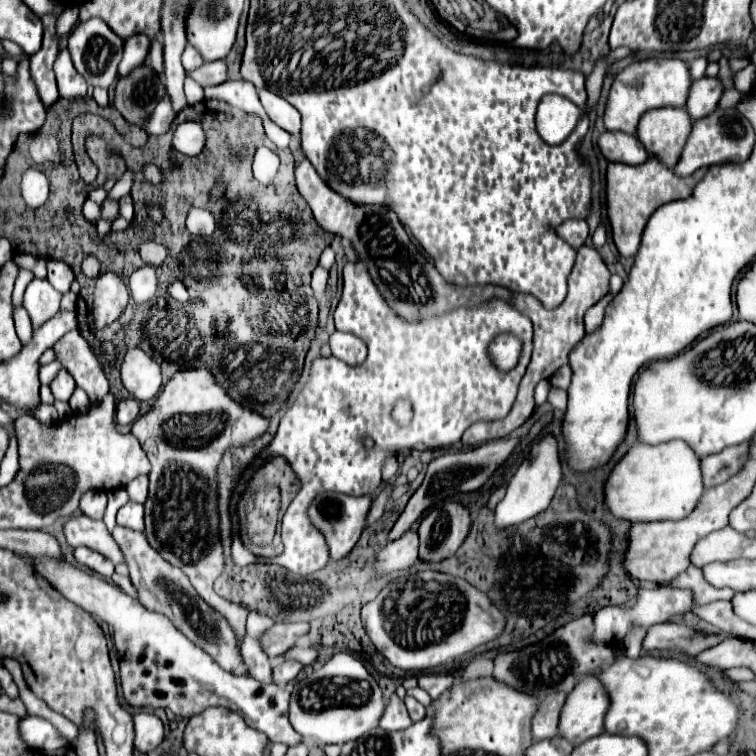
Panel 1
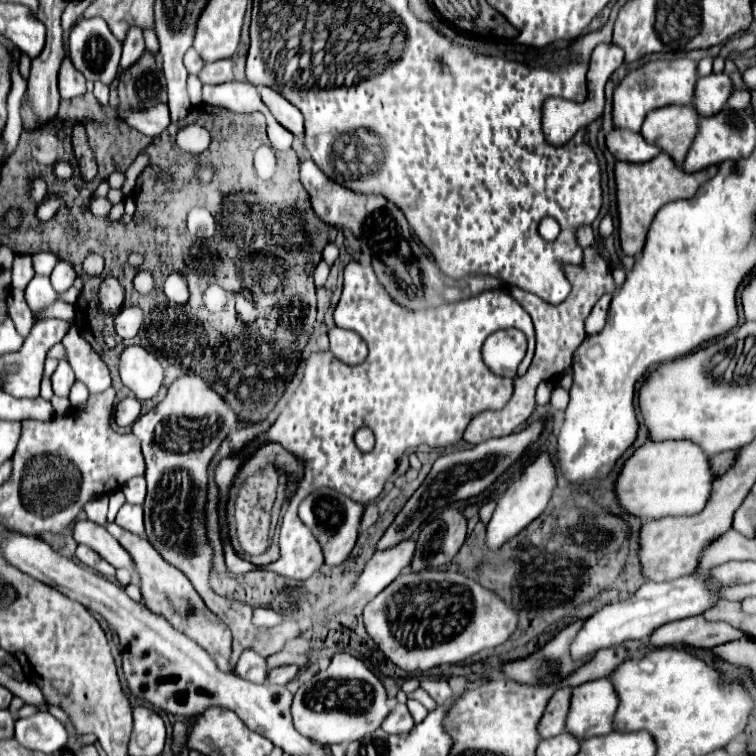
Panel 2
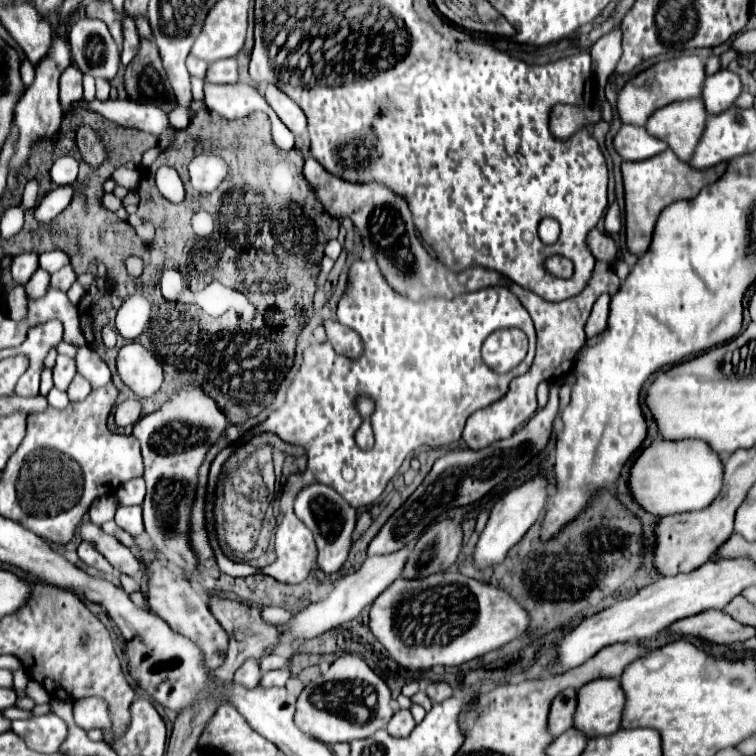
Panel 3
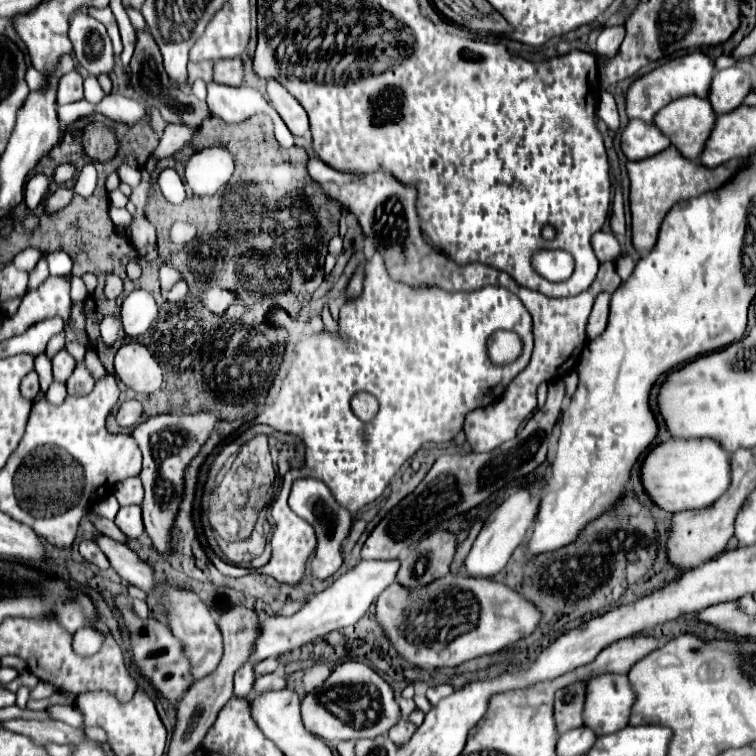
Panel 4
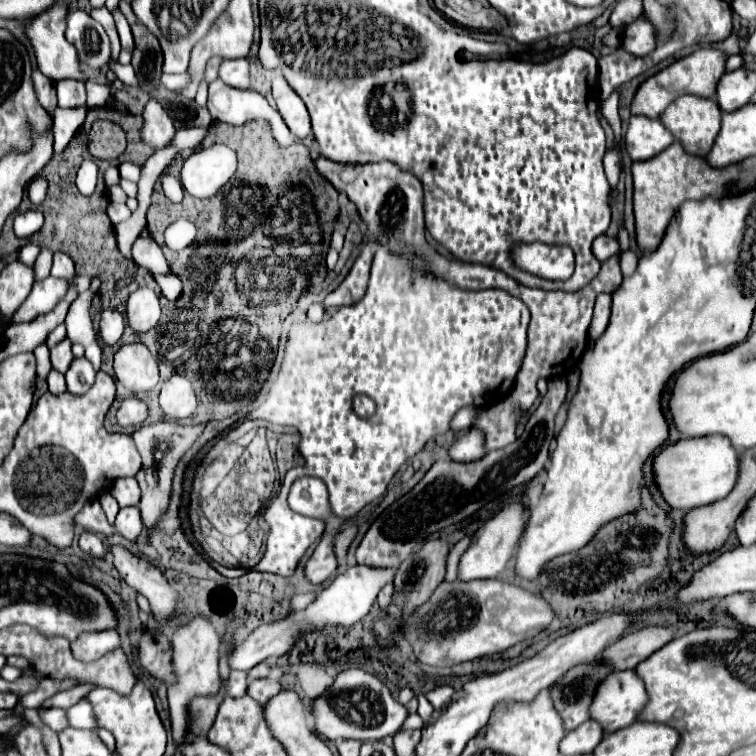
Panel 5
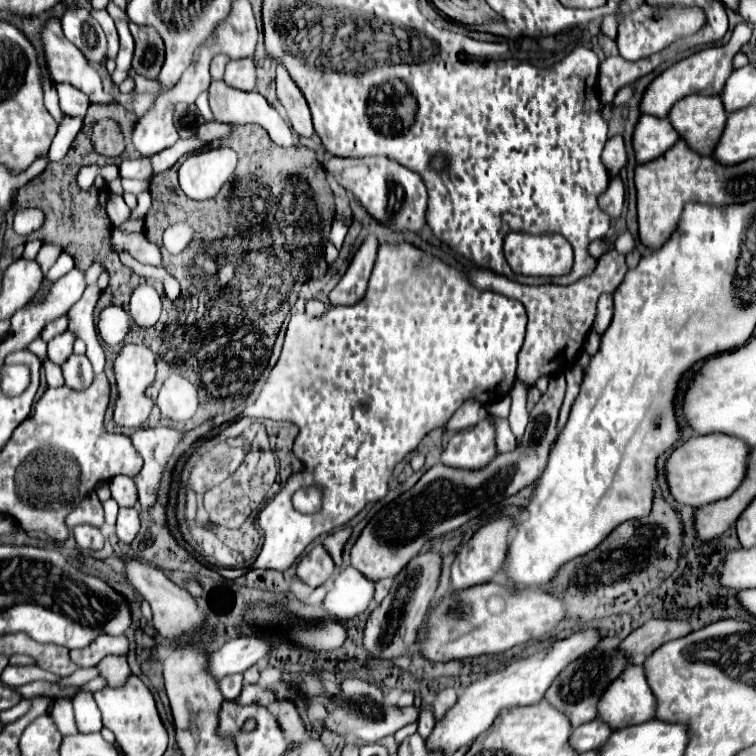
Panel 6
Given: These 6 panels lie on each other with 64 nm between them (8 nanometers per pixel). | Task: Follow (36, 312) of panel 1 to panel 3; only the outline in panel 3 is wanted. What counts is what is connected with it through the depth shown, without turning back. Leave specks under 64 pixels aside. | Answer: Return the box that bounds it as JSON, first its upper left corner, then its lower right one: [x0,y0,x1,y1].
[26,268,50,300]

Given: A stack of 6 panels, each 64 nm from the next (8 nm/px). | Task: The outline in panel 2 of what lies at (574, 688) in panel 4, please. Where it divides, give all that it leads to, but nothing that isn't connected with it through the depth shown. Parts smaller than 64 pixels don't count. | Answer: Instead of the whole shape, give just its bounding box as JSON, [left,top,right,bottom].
[538,688,570,738]

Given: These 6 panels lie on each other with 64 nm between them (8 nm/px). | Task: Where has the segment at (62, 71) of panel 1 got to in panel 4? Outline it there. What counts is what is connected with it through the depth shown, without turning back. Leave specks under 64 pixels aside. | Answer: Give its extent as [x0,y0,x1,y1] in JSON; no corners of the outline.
[58,70,84,104]

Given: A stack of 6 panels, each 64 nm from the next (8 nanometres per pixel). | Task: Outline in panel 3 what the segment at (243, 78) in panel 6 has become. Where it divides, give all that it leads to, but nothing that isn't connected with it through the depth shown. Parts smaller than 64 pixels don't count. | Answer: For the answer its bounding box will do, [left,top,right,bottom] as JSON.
[206,58,238,84]

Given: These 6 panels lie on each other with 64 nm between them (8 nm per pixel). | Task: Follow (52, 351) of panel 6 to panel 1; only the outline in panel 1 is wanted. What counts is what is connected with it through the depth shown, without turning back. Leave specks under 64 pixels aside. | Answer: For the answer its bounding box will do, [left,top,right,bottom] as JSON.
[50,368,76,400]

